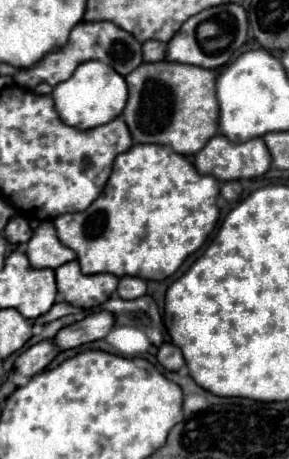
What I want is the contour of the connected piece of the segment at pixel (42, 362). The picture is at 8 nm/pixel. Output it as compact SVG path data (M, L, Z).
M44 340L44 342L28 348L16 360L16 370L24 376L34 376L34 374L42 372L58 354L60 354L60 348L56 346L56 342L54 340Z

